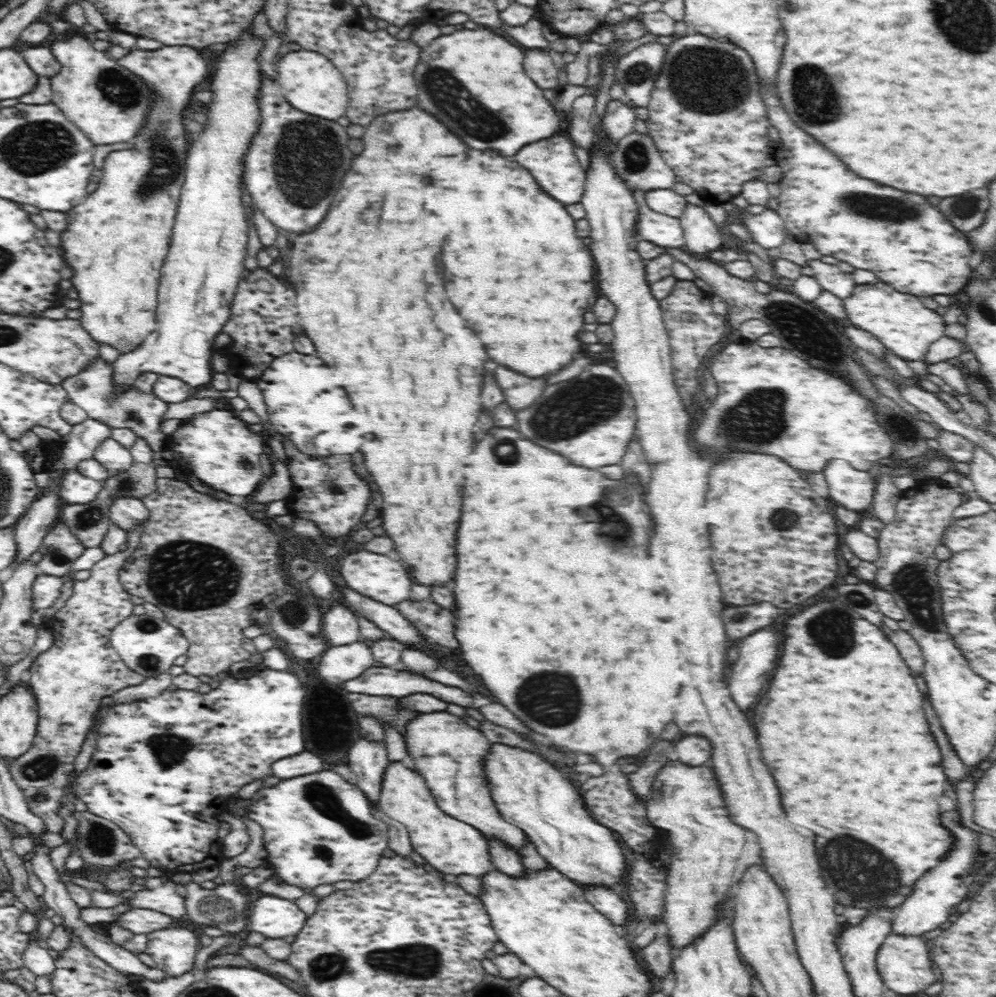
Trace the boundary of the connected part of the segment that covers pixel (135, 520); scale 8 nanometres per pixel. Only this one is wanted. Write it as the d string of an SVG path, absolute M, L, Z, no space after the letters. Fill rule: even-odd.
M118 497L109 508L109 521L124 531L150 520L150 512L142 499Z

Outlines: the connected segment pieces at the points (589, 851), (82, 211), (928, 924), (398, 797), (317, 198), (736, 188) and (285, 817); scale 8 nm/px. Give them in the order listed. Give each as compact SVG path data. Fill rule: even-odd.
M501 743L490 744L487 752L483 754L483 772L491 800L499 815L507 823L522 830L528 836L528 840L536 845L536 850L542 859L546 860L551 868L557 869L576 883L583 890L586 900L596 910L614 922L618 928L626 926L626 902L611 889L615 884L622 882L622 876L626 876L625 853L622 852L622 845L617 841L614 833L590 818L590 813L586 810L577 788L564 778L561 771L542 759L540 755Z
M165 46L160 50L147 51L134 49L130 50L130 54L126 54L124 58L117 59L117 62L126 67L132 73L140 78L144 78L148 82L150 88L154 88L154 96L158 96L158 104L154 104L152 112L150 112L150 124L146 124L146 132L142 132L142 136L138 136L134 140L136 148L132 150L114 150L110 152L108 156L104 158L104 172L102 172L102 178L98 183L98 190L87 195L84 201L74 206L67 212L67 227L66 232L60 234L60 240L62 240L62 248L64 248L64 260L70 264L70 268L74 270L74 276L72 276L72 288L76 288L80 300L80 312L82 312L82 318L80 318L80 326L83 330L91 336L92 340L100 346L100 354L98 358L102 359L106 364L113 364L115 360L118 360L119 355L125 355L126 352L136 351L142 343L148 338L151 332L154 332L155 328L155 310L157 309L157 290L158 280L160 280L160 268L166 260L166 254L168 254L168 246L170 246L170 236L172 236L172 228L174 228L174 218L176 218L176 204L180 200L180 188L184 184L185 180L185 162L186 162L186 134L187 131L182 123L185 118L182 116L184 108L188 106L190 98L195 94L194 88L200 86L204 82L204 78L208 78L210 69L208 69L208 62L204 59L204 56L200 55L199 49L194 49L188 46Z
M958 807L942 814L942 824L952 831L954 848L914 884L912 894L900 904L898 914L891 920L894 935L921 936L925 932L935 930L953 916L957 906L965 897L971 895L974 889L973 873L977 870L973 867L979 862L979 834L962 824Z
M396 761L387 764L383 772L378 806L392 820L402 823L406 827L413 850L426 860L427 867L433 872L441 875L452 875L454 878L460 876L460 874L481 878L488 870L495 868L492 865L492 861L490 861L487 838L473 825L466 824L465 821L455 819L446 814L437 805L424 779L407 762Z
M263 72L264 87L261 88L262 122L260 130L253 137L252 146L245 156L245 182L251 204L257 208L270 222L280 230L294 232L294 234L308 234L316 230L318 224L324 220L332 202L328 202L342 184L342 176L352 164L354 154L348 150L348 134L346 128L340 124L306 115L296 111L283 95L281 86L276 80L267 78Z
M689 32L666 47L647 105L647 134L666 164L676 172L676 178L704 198L718 198L726 202L726 196L739 195L742 185L760 178L760 172L764 171L764 152L771 142L768 140L770 120L766 118L769 114L760 94L757 68L744 49L730 41L715 40L701 33Z
M326 767L320 772L314 772L314 774L306 774L306 776L296 776L296 778L281 779L279 783L271 787L264 787L258 790L263 794L260 800L250 802L250 805L243 811L243 813L250 819L255 820L263 828L264 835L264 848L267 851L266 859L268 859L268 865L274 868L275 872L278 872L286 883L293 884L306 890L312 890L323 884L334 884L343 880L349 880L353 883L355 881L366 880L374 870L378 868L378 862L382 859L385 848L388 848L388 833L387 825L384 822L376 820L371 815L371 804L365 792L356 784L346 782L337 772L328 770Z

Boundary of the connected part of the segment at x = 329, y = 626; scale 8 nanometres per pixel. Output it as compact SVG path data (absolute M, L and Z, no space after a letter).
M332 602L329 610L324 612L323 637L330 647L341 647L362 639L357 615L348 610L345 604Z

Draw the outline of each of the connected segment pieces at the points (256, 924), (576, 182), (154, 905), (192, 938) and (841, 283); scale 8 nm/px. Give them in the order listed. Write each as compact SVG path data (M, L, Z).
M265 895L252 902L246 930L266 938L296 936L306 924L307 915L293 900Z
M558 133L550 139L542 139L522 147L520 152L514 155L514 161L538 183L540 190L544 191L552 199L564 205L576 204L581 202L585 191L586 174L582 165L579 163L575 153L575 145L568 133Z
M164 877L144 880L144 890L136 892L134 898L125 900L125 904L140 909L162 912L178 920L189 914L186 912L186 899L176 893L176 885Z
M164 926L147 934L146 954L149 954L168 977L177 977L193 970L199 937L184 926Z
M818 259L808 260L808 265L812 268L813 277L820 283L822 290L842 299L852 294L856 282L851 273L844 273L837 265L827 264Z

